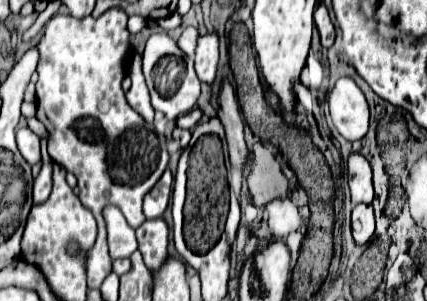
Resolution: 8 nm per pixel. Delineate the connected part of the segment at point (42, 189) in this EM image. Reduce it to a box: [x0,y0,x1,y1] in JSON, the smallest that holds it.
[32,152,52,204]

